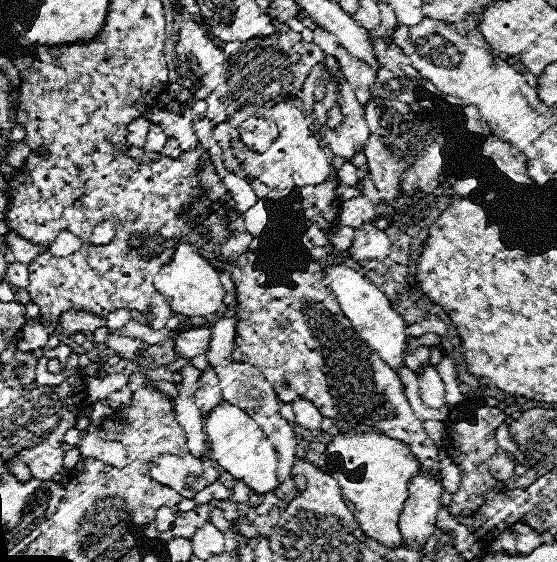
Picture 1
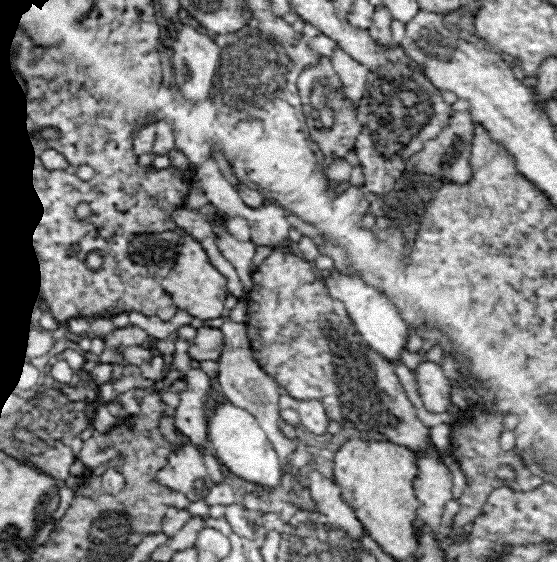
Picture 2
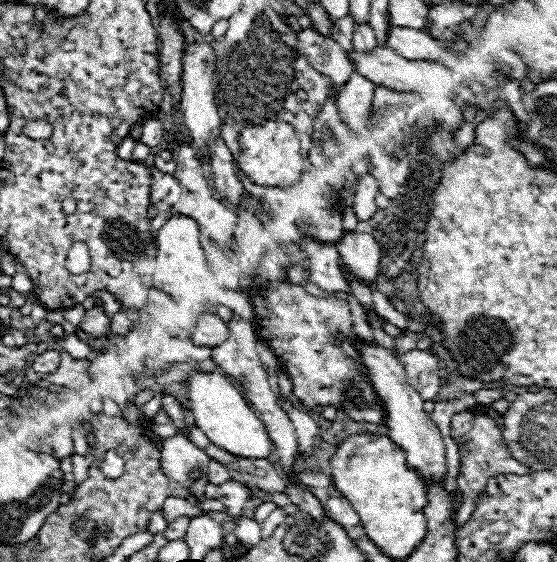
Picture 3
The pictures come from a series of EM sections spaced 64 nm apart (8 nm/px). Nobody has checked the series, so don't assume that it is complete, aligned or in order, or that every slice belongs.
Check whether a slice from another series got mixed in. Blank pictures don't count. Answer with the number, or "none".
none

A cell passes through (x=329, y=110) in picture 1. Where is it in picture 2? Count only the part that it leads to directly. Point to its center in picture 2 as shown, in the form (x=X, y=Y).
(x=333, y=124)

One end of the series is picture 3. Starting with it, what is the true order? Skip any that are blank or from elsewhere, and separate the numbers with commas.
3, 2, 1

